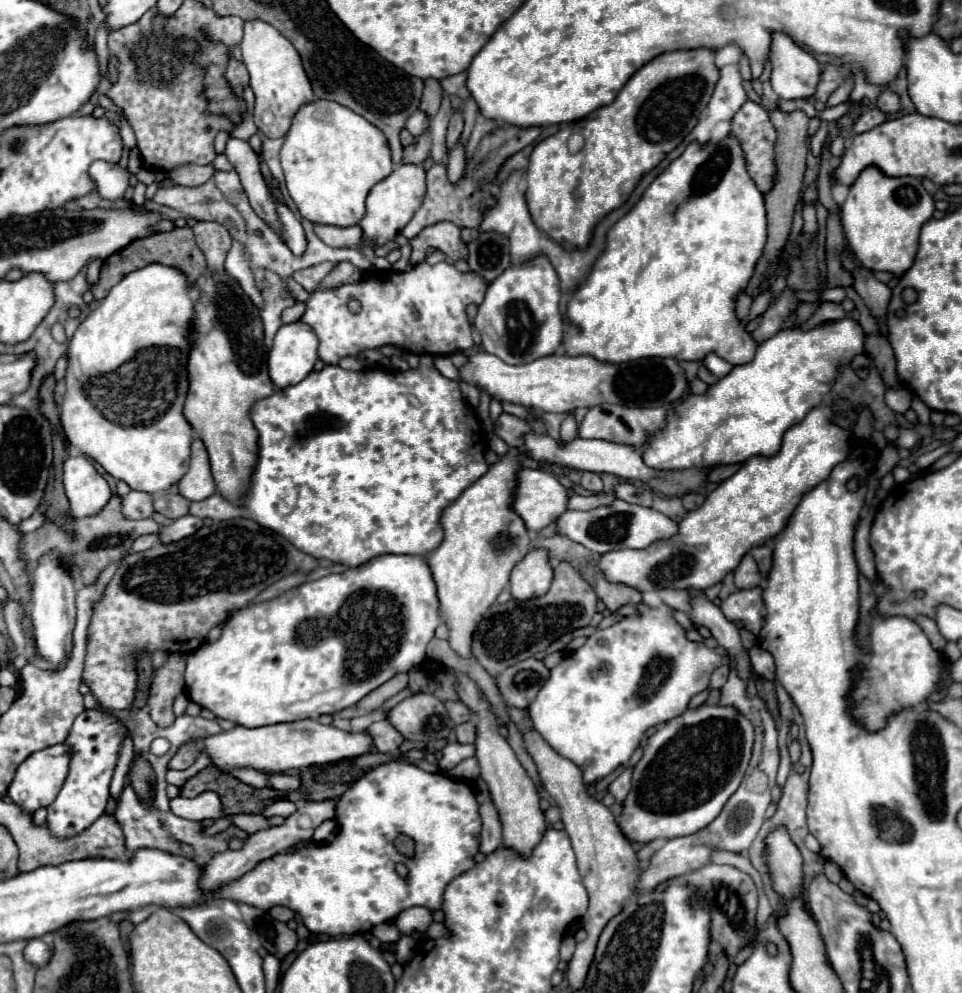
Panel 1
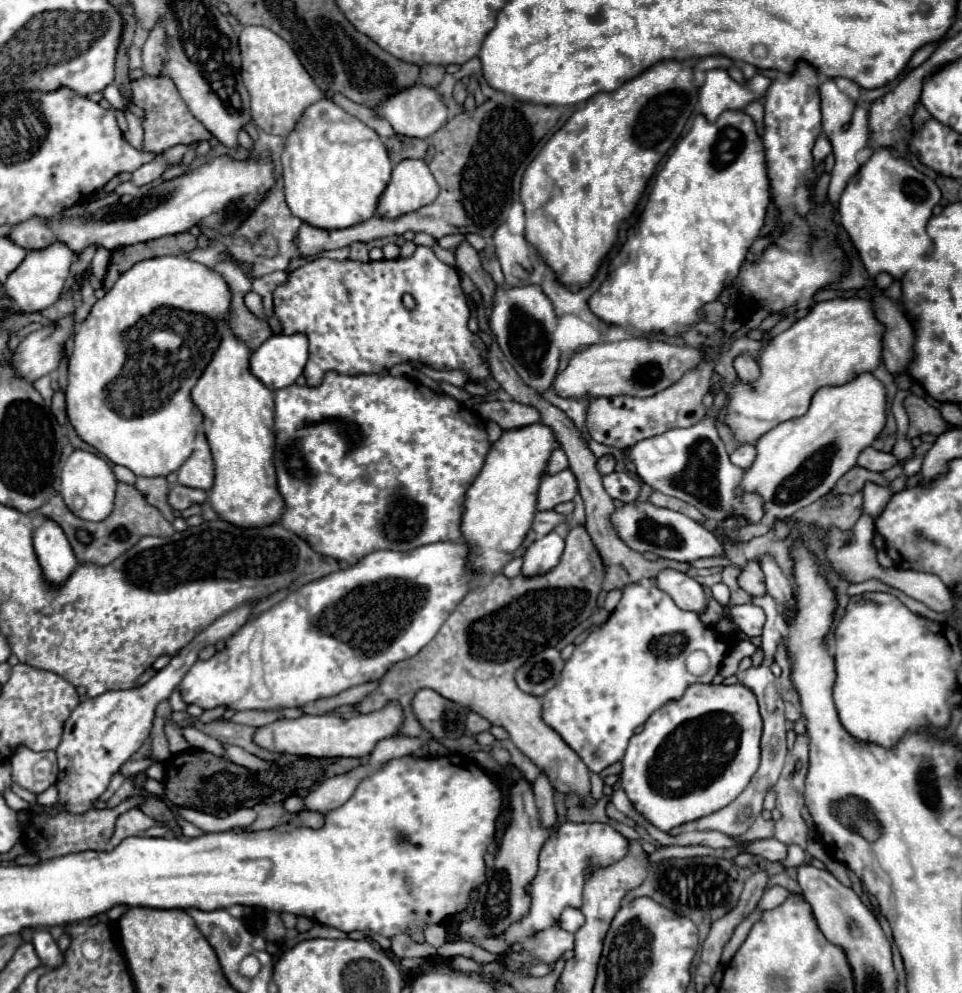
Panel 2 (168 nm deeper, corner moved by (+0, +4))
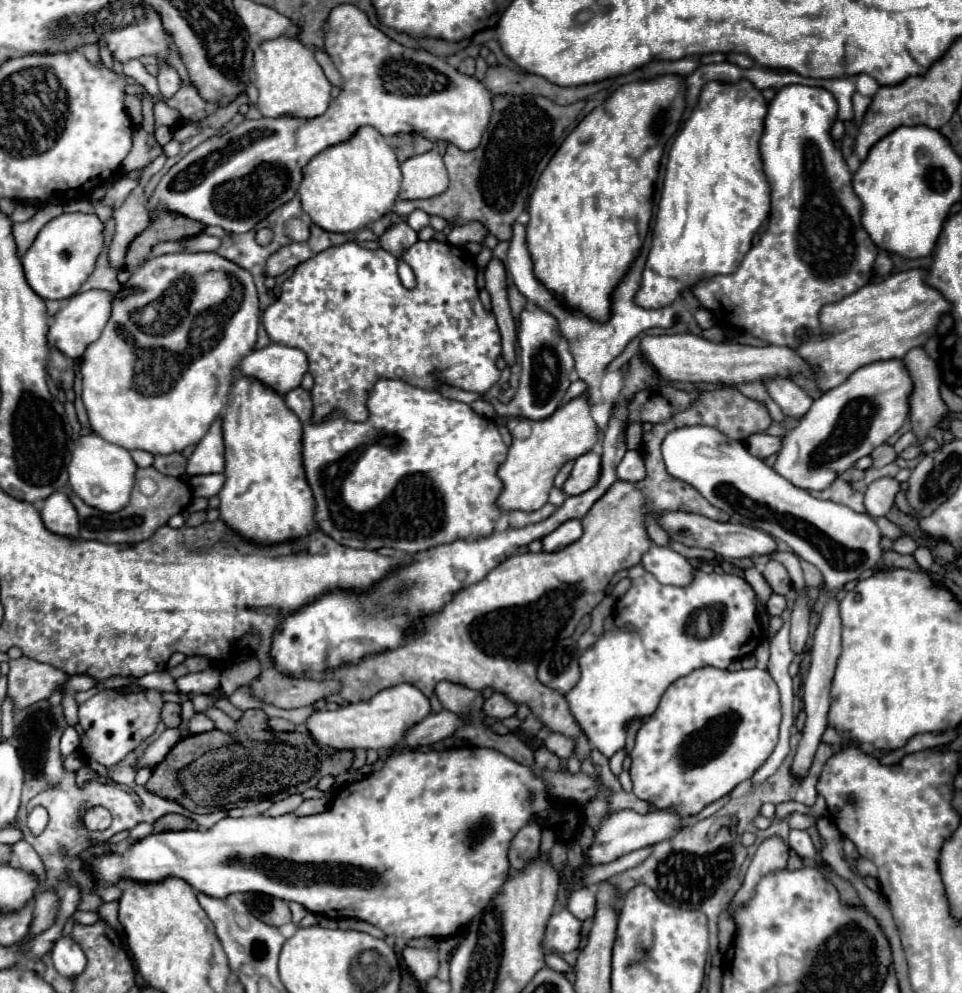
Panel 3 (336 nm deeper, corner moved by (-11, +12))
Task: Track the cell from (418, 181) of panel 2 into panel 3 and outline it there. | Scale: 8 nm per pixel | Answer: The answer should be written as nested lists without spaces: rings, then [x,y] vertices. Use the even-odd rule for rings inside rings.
[[[428,151],[406,159],[402,165],[402,185],[398,199],[430,199],[448,187],[448,173],[438,151]]]

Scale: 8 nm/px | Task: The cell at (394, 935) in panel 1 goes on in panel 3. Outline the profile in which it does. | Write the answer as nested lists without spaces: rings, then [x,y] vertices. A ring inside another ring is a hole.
[[[556,953],[546,955],[546,965],[548,965],[548,967],[552,967],[552,969],[556,969],[556,971],[562,971],[562,973],[574,971],[574,967],[572,967],[572,965],[568,965],[568,963],[566,963],[560,955],[556,955]]]

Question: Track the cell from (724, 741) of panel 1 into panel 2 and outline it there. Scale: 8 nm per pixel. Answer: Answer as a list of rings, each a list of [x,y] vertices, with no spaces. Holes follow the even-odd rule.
[[[735,683],[735,685],[691,685],[685,695],[677,701],[669,701],[665,703],[661,709],[657,709],[645,723],[643,731],[633,735],[631,741],[629,741],[629,747],[627,747],[627,753],[625,753],[625,759],[623,759],[623,773],[621,773],[621,787],[625,789],[629,801],[633,803],[635,811],[639,811],[653,827],[661,829],[661,831],[669,831],[673,827],[679,827],[683,823],[691,823],[691,821],[697,821],[701,817],[707,817],[719,809],[723,809],[725,805],[729,805],[745,787],[747,783],[751,781],[753,773],[757,771],[759,767],[759,739],[761,739],[761,729],[763,729],[763,723],[761,723],[761,715],[759,715],[759,709],[757,709],[757,699],[755,695],[743,687],[741,683]]]

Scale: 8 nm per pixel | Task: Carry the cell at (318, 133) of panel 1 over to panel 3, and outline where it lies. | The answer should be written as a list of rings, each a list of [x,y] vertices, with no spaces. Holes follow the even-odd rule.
[[[362,127],[350,141],[332,145],[308,163],[298,195],[314,225],[330,233],[356,233],[394,207],[400,181],[400,165],[386,139],[374,127]]]

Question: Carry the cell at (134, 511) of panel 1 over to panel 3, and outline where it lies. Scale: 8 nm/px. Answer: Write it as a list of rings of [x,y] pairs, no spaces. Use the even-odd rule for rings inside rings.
[[[172,453],[170,457],[156,457],[154,467],[164,475],[180,477],[186,473],[186,457],[182,453]]]

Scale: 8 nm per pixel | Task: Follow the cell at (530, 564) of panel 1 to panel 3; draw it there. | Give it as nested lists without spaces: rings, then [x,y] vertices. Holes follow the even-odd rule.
[[[580,519],[566,521],[566,523],[562,523],[554,533],[550,533],[550,535],[546,535],[546,537],[542,539],[544,551],[564,549],[566,545],[578,541],[580,537],[582,537],[582,523],[580,523]]]

